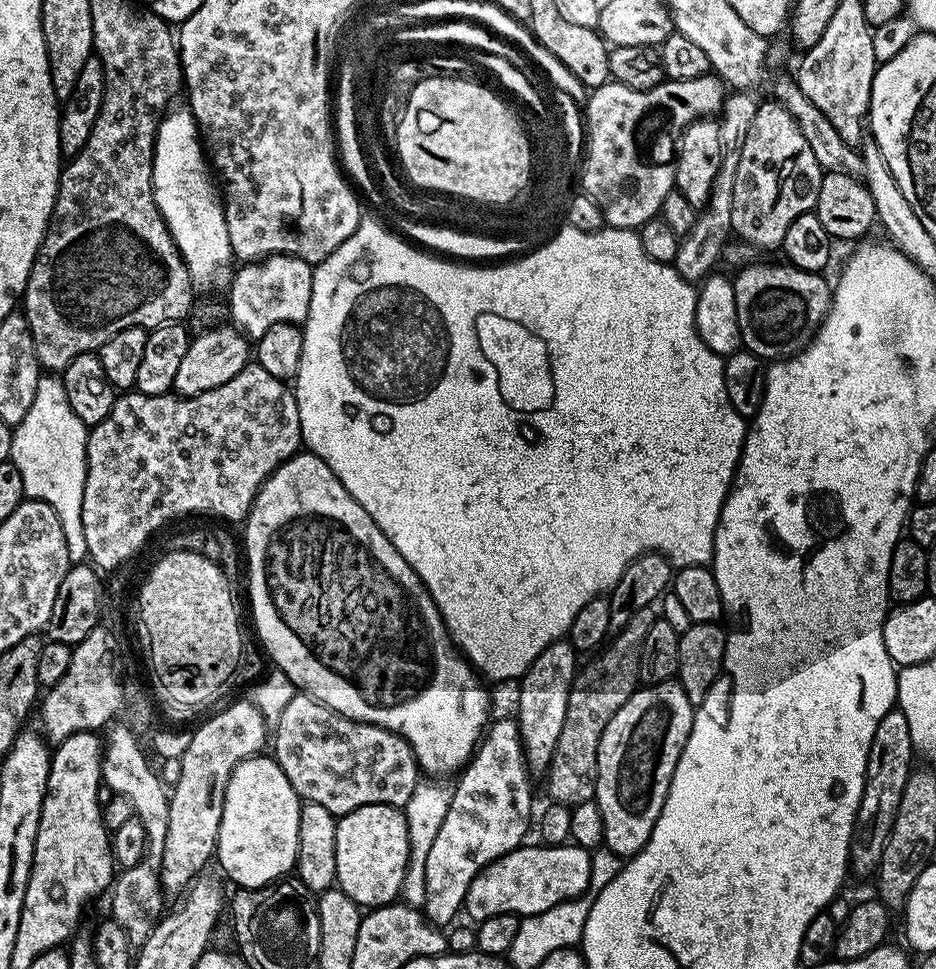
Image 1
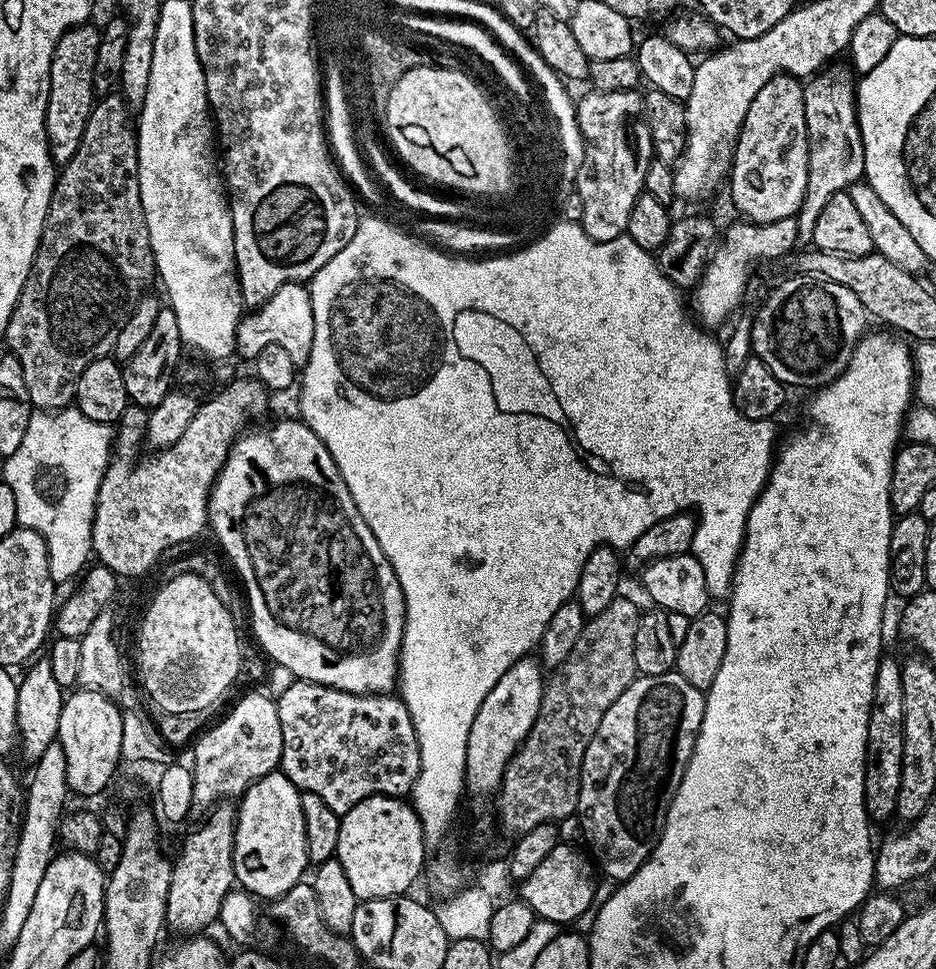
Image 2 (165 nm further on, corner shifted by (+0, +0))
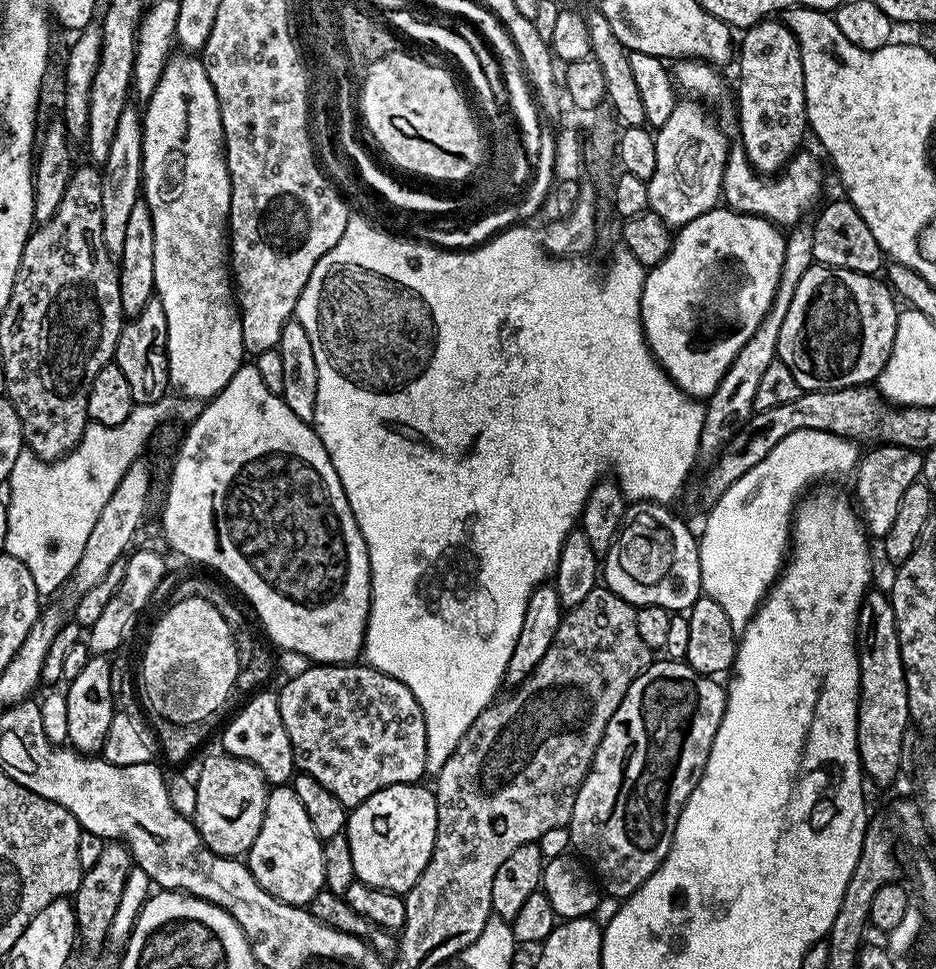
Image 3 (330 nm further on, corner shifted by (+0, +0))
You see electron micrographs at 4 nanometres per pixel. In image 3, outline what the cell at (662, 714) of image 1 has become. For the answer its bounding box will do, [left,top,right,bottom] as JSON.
[567,658,728,898]

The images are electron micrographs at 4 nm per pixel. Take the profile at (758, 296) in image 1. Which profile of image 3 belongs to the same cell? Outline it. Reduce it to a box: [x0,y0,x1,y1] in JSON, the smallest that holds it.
[776,263,898,392]

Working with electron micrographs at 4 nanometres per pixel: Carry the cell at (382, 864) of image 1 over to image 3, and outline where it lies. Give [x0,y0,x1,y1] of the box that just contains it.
[346,783,436,894]

